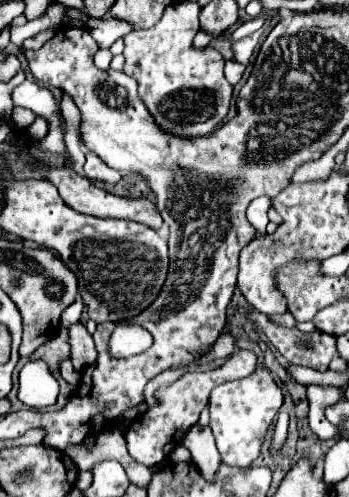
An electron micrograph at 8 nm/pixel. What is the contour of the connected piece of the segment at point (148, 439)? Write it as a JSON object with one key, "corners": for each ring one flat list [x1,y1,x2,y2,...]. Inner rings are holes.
{"corners":[[252,351,236,352,231,358,227,358,227,362,219,368,213,368,207,372,187,372,177,382,157,388,157,392,155,392,157,404,153,408,149,408,147,412,139,414,125,432,125,442,127,442,131,458,145,466,161,464,169,456,169,452,177,444,181,444,183,432,187,432,187,428,191,428,199,420,201,410,209,402,211,390,227,380,249,376,255,371,257,364,257,358,254,357]]}

